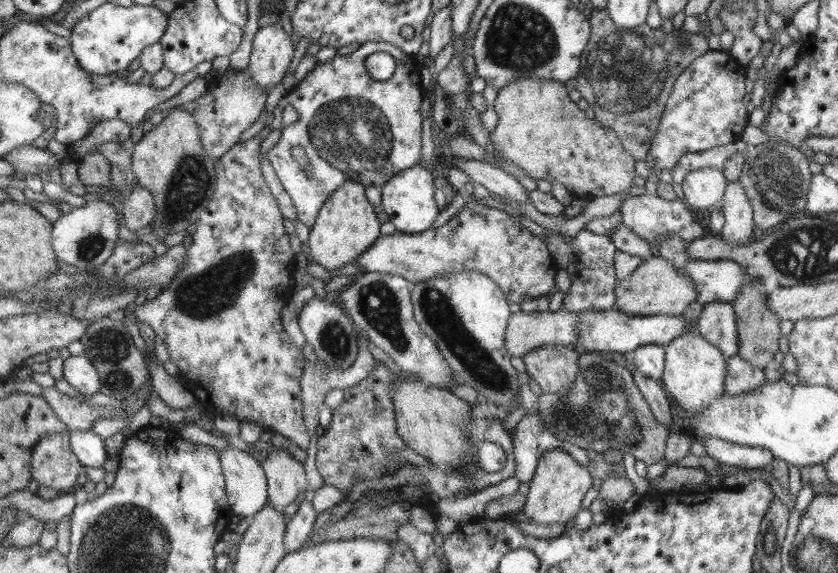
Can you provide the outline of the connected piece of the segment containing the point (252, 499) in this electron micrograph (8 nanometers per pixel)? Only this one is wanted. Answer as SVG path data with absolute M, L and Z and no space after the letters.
M231 446L218 453L231 510L234 515L251 519L267 506L269 500L267 478L260 458Z

